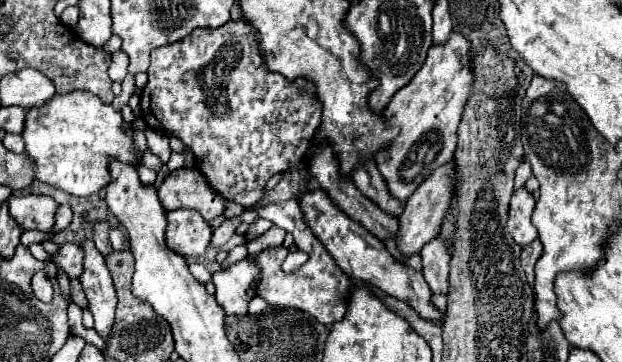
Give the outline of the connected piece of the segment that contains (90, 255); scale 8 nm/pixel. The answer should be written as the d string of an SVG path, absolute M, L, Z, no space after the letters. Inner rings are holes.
M91 239L81 241L81 249L85 249L85 265L81 273L81 285L89 301L89 311L95 317L95 331L105 339L113 327L117 295L105 265L103 255L95 249Z

